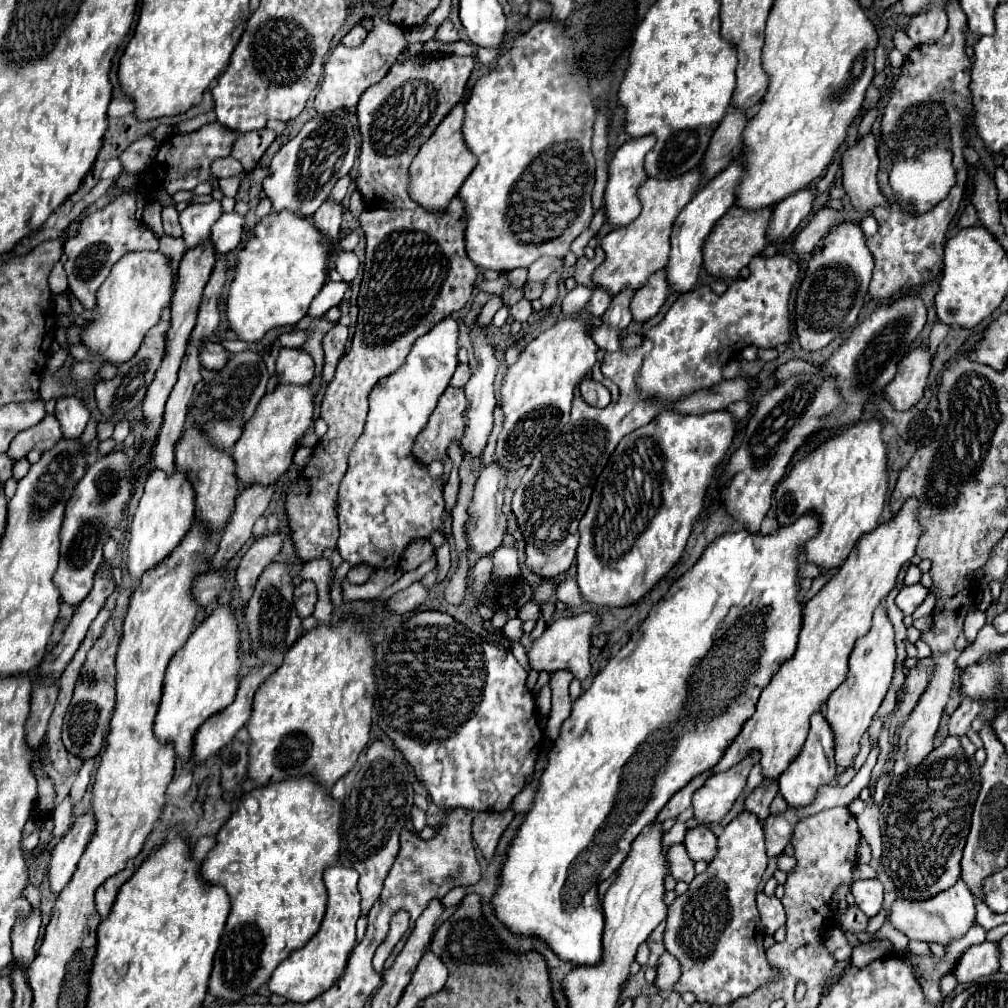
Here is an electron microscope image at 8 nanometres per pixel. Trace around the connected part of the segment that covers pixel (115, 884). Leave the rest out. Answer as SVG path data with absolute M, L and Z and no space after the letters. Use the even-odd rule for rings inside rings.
M126 867L124 871L116 873L112 879L106 879L106 881L98 887L98 891L96 891L96 909L98 909L98 913L100 913L102 919L108 917L108 913L110 913L110 909L112 909L112 905L114 905L114 899L116 899L118 889L122 887L124 881L128 881L128 879L132 877L134 871L136 871L136 867Z

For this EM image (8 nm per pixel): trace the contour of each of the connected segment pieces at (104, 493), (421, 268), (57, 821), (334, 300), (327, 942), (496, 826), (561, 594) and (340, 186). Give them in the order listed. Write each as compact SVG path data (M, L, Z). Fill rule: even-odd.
M112 451L100 457L80 479L72 497L66 503L64 527L60 531L60 563L54 573L54 585L60 591L60 601L78 607L90 593L94 575L104 561L102 547L110 533L118 527L124 505L132 495L130 457L124 451Z
M454 197L446 211L428 213L424 209L414 211L388 211L388 209L366 209L358 217L360 227L366 237L366 267L358 295L358 323L350 351L340 359L336 377L328 385L322 399L322 419L328 423L326 435L318 441L312 451L310 461L300 469L296 481L286 493L286 517L292 533L292 543L298 559L310 561L322 555L324 549L334 549L338 541L338 513L336 513L336 495L338 485L348 469L348 455L358 437L362 435L364 421L368 415L368 395L372 387L382 379L382 375L394 373L398 369L412 343L428 333L436 323L460 311L472 297L472 287L476 281L476 265L468 259L464 249L464 229L466 229L466 211L460 197Z
M68 797L58 803L52 819L54 819L54 829L52 829L52 835L50 835L50 841L48 843L58 841L68 831L70 823L72 823L72 805L70 805L70 799Z
M328 279L324 283L324 287L320 289L318 297L314 299L314 303L310 305L307 314L310 317L322 317L330 307L336 307L342 301L342 297L346 293L346 287L348 287L348 283L344 283L344 281L334 283L334 281Z
M340 863L324 869L324 883L328 889L328 909L320 931L298 951L294 951L286 961L278 965L272 979L268 981L268 989L276 995L286 997L288 1001L308 1003L320 997L340 975L348 963L348 955L356 945L356 921L360 917L360 893L358 893L358 875L348 867L340 867Z
M502 811L502 813L476 813L472 821L472 839L480 847L482 855L492 859L498 839L508 827L508 823L514 819L514 811Z
M572 577L564 579L564 581L558 585L558 589L556 589L556 599L558 599L560 603L570 605L570 607L580 607L584 599L582 599L582 595L580 595L580 591L578 591L576 579L572 579Z
M350 175L342 177L342 179L336 183L336 187L330 191L330 199L336 201L336 203L340 203L340 201L346 197L346 189L348 189L348 185L350 185Z

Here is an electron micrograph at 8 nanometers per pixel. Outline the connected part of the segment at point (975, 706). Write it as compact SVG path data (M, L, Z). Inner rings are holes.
M964 699L960 703L960 707L950 717L950 723L948 723L950 735L956 735L956 737L966 735L966 731L970 729L970 725L978 717L978 713L980 713L980 701L978 699Z

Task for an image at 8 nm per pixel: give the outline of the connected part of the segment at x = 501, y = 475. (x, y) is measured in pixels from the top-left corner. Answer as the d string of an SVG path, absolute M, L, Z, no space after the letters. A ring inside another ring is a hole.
M494 461L490 467L480 471L476 489L472 495L472 501L468 505L468 521L466 521L466 539L468 539L468 549L474 551L476 555L492 555L506 533L506 515L502 513L502 495L506 489L506 471L502 471Z

